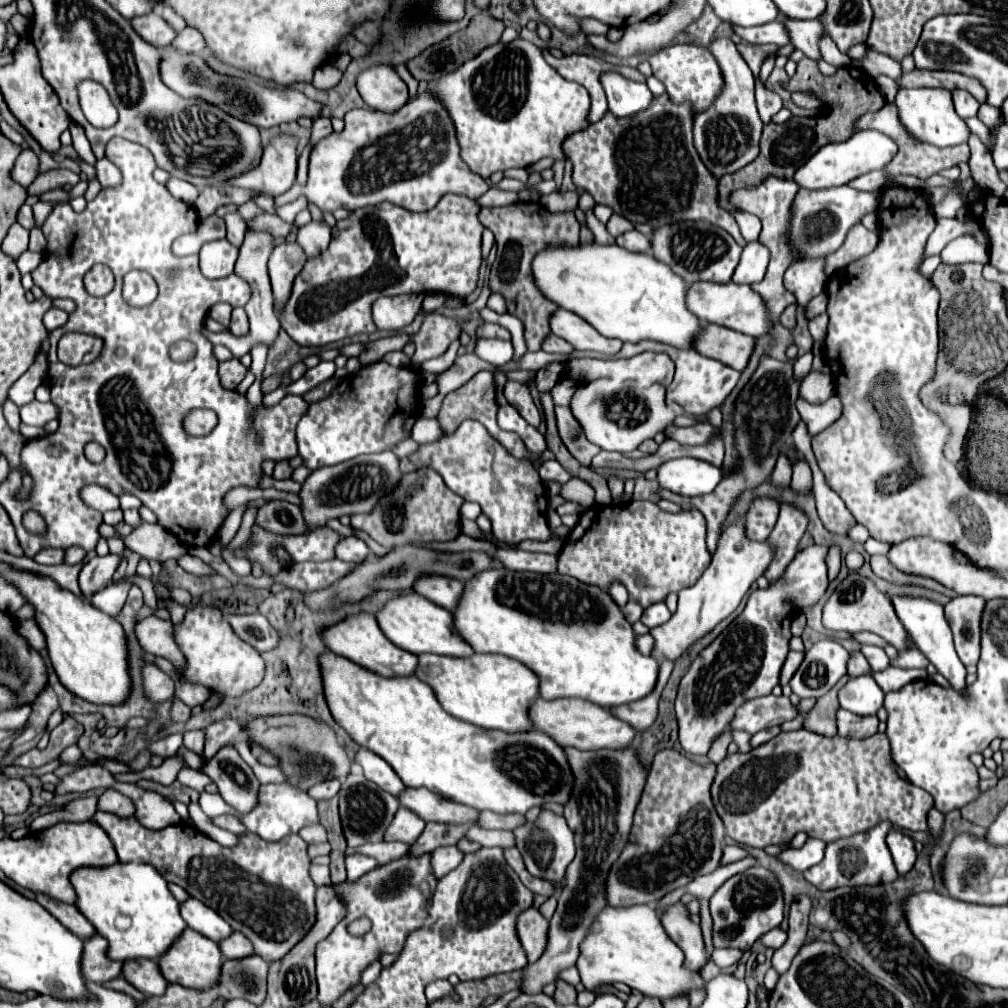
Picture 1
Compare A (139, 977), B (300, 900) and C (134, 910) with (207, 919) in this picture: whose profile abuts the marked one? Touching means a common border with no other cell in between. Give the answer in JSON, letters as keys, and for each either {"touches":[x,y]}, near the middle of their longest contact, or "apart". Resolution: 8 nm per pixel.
{"A":"apart","B":{"touches":[214,911]},"C":{"touches":[182,917]}}

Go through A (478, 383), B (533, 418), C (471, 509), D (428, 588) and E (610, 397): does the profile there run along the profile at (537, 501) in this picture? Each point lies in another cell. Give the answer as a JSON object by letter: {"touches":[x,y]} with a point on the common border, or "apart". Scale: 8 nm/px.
{"A":{"touches":[489,433]},"B":"apart","C":{"touches":[477,503]},"D":"apart","E":"apart"}

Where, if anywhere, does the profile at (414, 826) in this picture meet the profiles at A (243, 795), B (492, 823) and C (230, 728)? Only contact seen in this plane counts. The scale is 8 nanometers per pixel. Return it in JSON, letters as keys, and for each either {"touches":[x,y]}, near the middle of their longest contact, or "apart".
{"A":"apart","B":"apart","C":"apart"}

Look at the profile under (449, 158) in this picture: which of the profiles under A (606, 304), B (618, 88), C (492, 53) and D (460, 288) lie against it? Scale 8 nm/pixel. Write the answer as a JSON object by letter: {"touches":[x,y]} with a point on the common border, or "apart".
{"A":"apart","B":"apart","C":{"touches":[455,134]},"D":{"touches":[410,209]}}

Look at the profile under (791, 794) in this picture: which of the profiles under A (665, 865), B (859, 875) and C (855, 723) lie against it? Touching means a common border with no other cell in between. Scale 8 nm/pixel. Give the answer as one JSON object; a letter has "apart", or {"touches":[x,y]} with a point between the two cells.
{"A":{"touches":[713,803]},"B":{"touches":[862,831]},"C":{"touches":[856,738]}}

